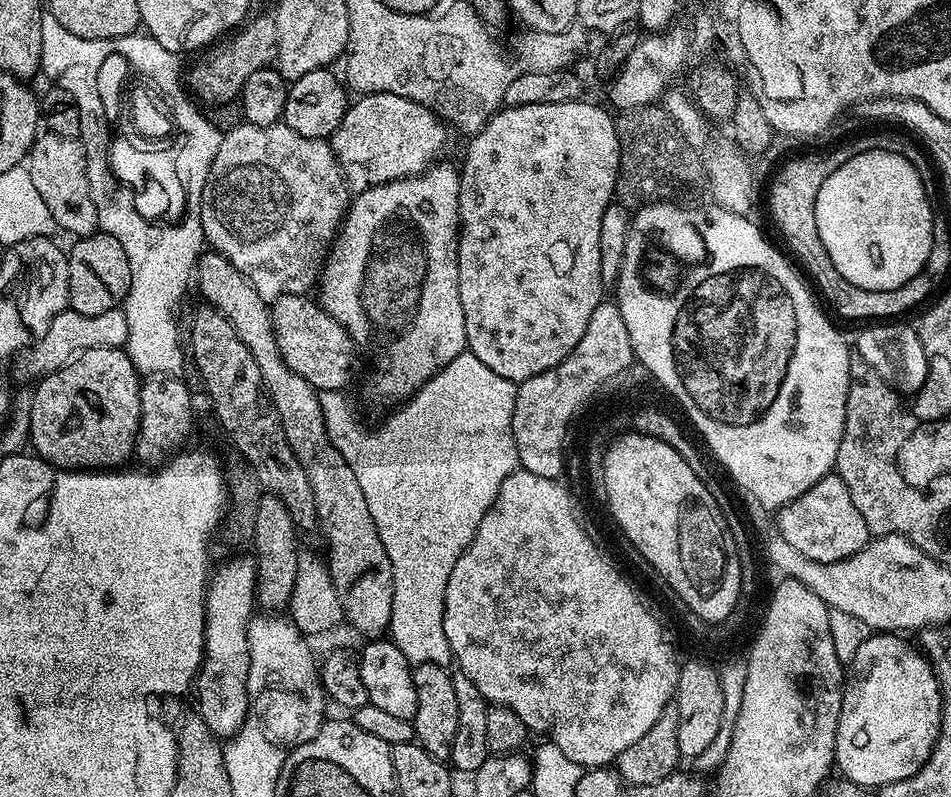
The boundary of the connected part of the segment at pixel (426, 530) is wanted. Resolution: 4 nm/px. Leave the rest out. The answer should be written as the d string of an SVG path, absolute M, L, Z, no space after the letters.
M466 350L462 354L458 354L458 358L451 360L442 371L436 373L435 376L431 376L417 392L407 397L397 407L401 407L397 412L390 413L377 428L372 428L369 432L367 426L360 421L355 406L344 397L345 393L343 391L319 393L322 418L326 422L326 434L330 438L330 442L338 450L338 454L342 454L342 458L346 458L350 470L354 470L354 478L358 478L358 482L362 485L362 494L366 498L366 506L370 506L370 518L374 518L378 538L382 538L382 546L386 546L386 558L390 558L392 577L394 578L394 598L392 599L392 613L388 623L388 632L390 633L390 639L398 646L398 650L402 650L402 654L406 654L409 664L413 666L417 664L442 664L448 666L453 663L452 647L448 644L446 630L442 626L446 582L450 582L450 570L454 570L454 562L458 562L458 558L474 538L474 534L478 530L486 510L490 510L502 482L506 482L506 478L510 473L517 471L520 459L516 453L514 434L512 433L512 415L514 414L516 390L517 385L506 378L501 378L498 374L494 374L494 370L490 370L490 366L478 362L478 358L474 358L474 354Z

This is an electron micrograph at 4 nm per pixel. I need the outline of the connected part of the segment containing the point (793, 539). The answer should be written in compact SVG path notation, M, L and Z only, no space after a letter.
M835 474L823 476L817 484L810 486L810 490L806 490L806 494L779 509L778 516L781 536L799 553L818 562L834 563L848 559L870 541L866 522L862 522L862 514L858 514L858 509L854 507L850 490L846 490L846 482L842 482L842 478Z

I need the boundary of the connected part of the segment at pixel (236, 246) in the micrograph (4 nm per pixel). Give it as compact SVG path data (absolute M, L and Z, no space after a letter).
M247 122L227 130L221 137L218 152L211 163L210 174L207 175L206 186L203 187L202 202L200 203L200 221L202 222L205 243L215 252L222 255L254 286L256 293L266 302L274 302L280 296L303 296L311 293L317 287L324 261L332 250L332 241L340 225L344 223L344 215L348 213L350 189L344 173L341 172L335 156L332 155L332 145L328 140L302 138L302 134L294 134L290 126L283 122L270 126L254 126Z

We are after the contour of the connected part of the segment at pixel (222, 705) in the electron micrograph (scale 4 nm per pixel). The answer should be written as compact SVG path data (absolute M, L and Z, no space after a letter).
M251 555L236 556L211 573L204 603L204 661L194 681L200 699L199 716L217 738L231 738L239 732L248 713L250 693L250 642L248 624L256 604L256 561Z

